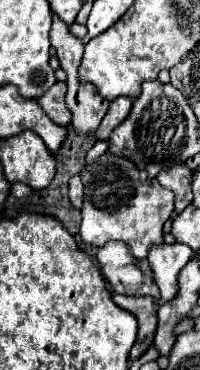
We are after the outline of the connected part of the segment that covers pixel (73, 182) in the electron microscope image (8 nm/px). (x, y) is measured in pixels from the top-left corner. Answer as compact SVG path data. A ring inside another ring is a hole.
M72 176L72 178L70 178L68 192L70 192L70 202L72 202L72 206L80 210L80 206L82 206L82 196L84 196L84 186L82 186L82 182L80 182L80 176Z

